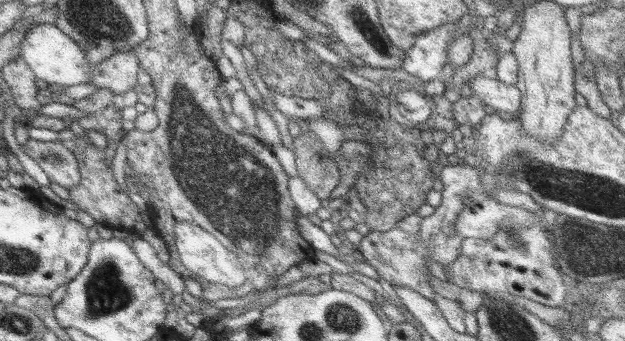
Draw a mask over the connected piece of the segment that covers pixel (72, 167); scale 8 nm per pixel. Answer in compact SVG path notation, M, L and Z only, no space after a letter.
M29 139L26 144L20 145L20 147L39 164L54 184L65 189L79 184L81 179L79 160L59 141L38 142Z

